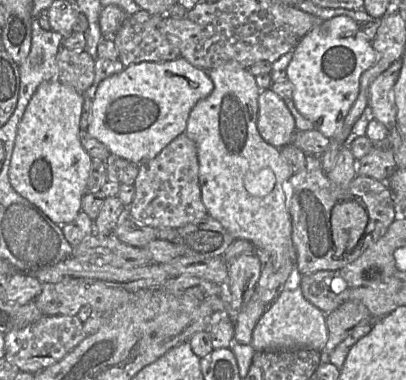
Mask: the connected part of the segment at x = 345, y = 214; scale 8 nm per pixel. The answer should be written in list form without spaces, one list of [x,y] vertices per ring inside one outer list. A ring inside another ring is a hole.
[[[347,199],[334,205],[331,227],[337,257],[351,252],[357,246],[367,224],[367,211],[357,201]]]

